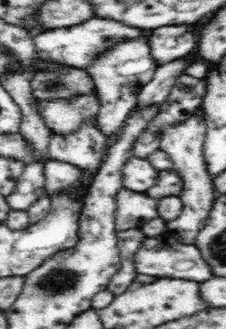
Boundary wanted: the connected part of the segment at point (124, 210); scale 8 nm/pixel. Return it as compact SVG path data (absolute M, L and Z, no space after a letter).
M124 187L118 190L115 216L117 232L138 229L146 221L157 217L157 199Z

